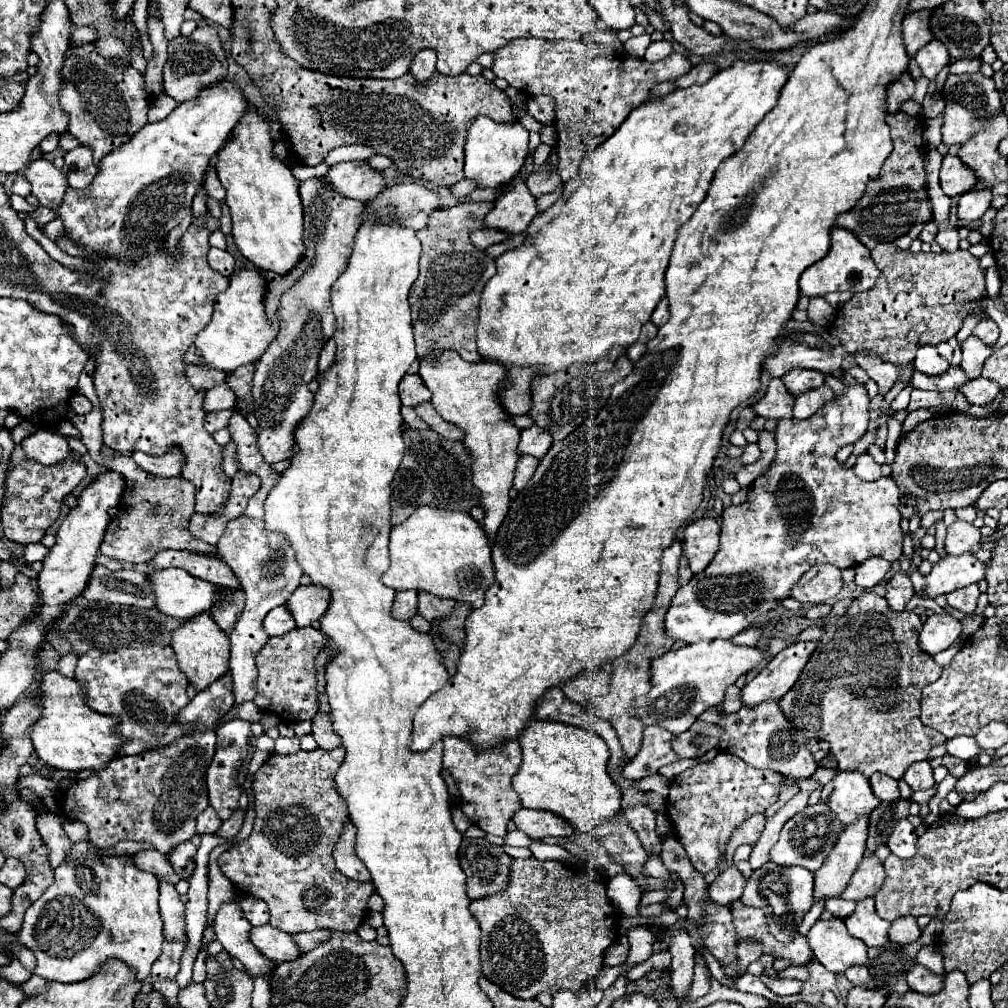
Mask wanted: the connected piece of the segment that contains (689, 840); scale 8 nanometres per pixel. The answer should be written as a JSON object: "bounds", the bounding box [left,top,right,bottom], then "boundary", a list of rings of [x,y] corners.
{"bounds":[668,752,786,874],"boundary":[[[720,752],[714,760],[698,762],[670,784],[668,816],[698,872],[706,874],[716,868],[730,834],[742,820],[756,812],[764,812],[778,800],[780,782],[786,782],[786,778],[772,770],[752,768],[734,754]]]}

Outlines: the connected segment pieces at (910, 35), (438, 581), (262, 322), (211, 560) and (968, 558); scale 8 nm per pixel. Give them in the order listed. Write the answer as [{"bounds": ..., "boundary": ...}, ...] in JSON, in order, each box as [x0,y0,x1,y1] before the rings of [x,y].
[{"bounds":[902,10,932,58],"boundary":[[[918,10],[918,12],[906,14],[902,22],[902,38],[904,38],[904,46],[910,58],[918,52],[920,46],[932,40],[928,18],[930,18],[930,10]]]},{"bounds":[382,506,494,608],"boundary":[[[420,506],[402,524],[390,532],[390,568],[382,574],[382,582],[394,590],[426,590],[440,598],[470,602],[474,608],[484,604],[484,592],[494,584],[494,566],[490,558],[490,542],[480,524],[468,514],[438,506]]]},{"bounds":[196,270,276,374],"boundary":[[[240,270],[230,276],[228,290],[220,292],[214,300],[214,314],[210,324],[196,336],[196,350],[200,356],[198,366],[222,370],[226,374],[240,366],[254,364],[266,352],[276,336],[276,328],[268,324],[264,314],[264,278],[254,270]]]},{"bounds":[152,550,240,588],"boundary":[[[162,550],[154,556],[152,568],[182,568],[196,578],[208,580],[212,584],[222,584],[228,588],[240,588],[238,578],[234,578],[234,572],[230,572],[230,566],[220,560],[220,556],[202,554],[202,552],[190,552],[190,550]]]},{"bounds":[922,552,984,598],"boundary":[[[972,552],[962,556],[944,556],[936,564],[932,564],[932,572],[924,576],[926,586],[922,590],[922,598],[936,598],[942,594],[950,594],[952,590],[964,588],[968,584],[976,584],[984,578],[984,562],[980,562]]]}]

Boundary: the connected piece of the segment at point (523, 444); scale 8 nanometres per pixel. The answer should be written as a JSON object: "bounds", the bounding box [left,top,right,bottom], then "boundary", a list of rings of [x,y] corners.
{"bounds":[516,426,552,460],"boundary":[[[532,426],[532,428],[526,428],[526,430],[520,432],[520,440],[518,440],[516,452],[520,456],[534,456],[534,458],[540,460],[550,446],[552,446],[550,432],[540,430],[538,426]]]}

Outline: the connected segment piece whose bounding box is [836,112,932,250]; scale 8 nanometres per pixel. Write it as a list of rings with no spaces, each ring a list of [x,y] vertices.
[[[898,112],[898,114],[888,114],[886,124],[890,126],[890,136],[894,144],[892,154],[886,158],[880,176],[868,182],[866,192],[858,200],[858,204],[836,218],[836,226],[854,232],[856,238],[868,250],[874,250],[876,244],[892,242],[908,234],[914,224],[932,220],[932,206],[924,188],[924,170],[922,170],[922,158],[924,158],[922,120],[918,116]]]

